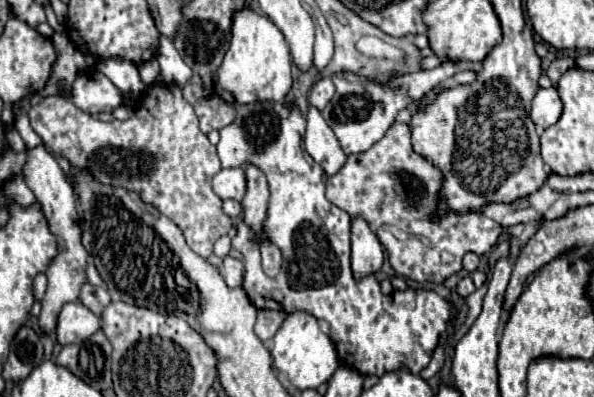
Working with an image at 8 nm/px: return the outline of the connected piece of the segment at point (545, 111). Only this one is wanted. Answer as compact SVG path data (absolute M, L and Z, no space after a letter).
M555 87L539 89L531 105L531 119L539 129L547 129L553 123L557 123L557 119L561 117L561 109L563 103Z

